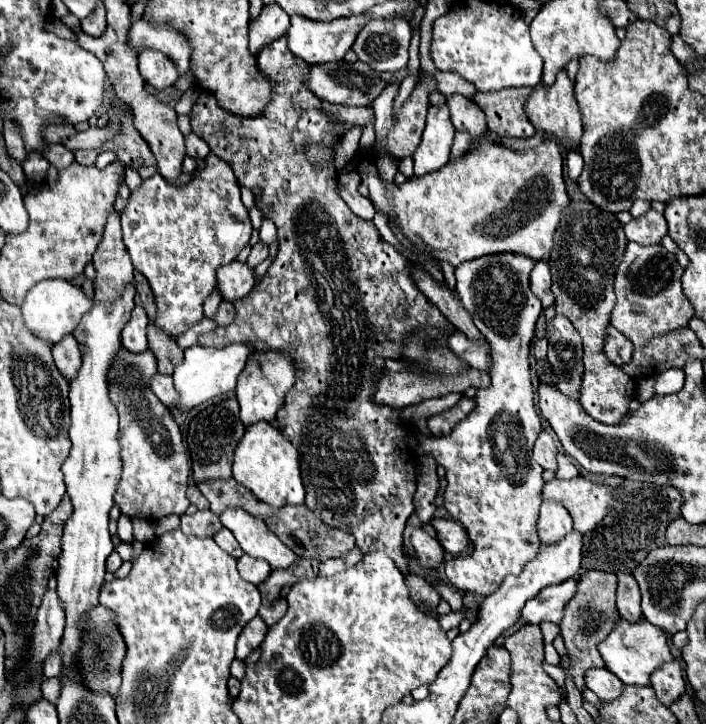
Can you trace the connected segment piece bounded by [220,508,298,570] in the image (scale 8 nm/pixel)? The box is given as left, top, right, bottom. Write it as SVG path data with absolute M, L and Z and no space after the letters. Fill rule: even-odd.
M228 508L220 514L220 520L236 536L246 554L268 560L270 568L288 568L296 562L298 556L288 546L284 546L260 518L254 518L240 508Z

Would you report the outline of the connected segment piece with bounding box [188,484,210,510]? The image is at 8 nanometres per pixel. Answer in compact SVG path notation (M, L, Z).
M190 484L188 486L188 498L190 498L190 502L198 508L198 510L208 510L208 500L202 496L202 492L198 492L198 486L196 484Z

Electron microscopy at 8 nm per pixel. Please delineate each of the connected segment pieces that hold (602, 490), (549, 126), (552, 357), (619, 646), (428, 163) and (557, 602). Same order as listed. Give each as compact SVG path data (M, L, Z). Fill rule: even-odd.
M576 476L572 480L554 478L552 482L546 482L542 498L564 504L574 520L574 530L580 534L592 532L616 502L606 486L592 484L582 476Z
M558 72L556 82L550 88L536 86L532 96L526 104L528 120L534 124L536 132L542 132L546 138L556 138L562 148L566 150L578 150L580 138L582 138L582 120L580 120L580 108L574 98L574 82L566 76L566 72Z
M554 316L548 324L552 338L548 344L548 362L558 378L558 390L572 400L580 400L582 386L582 340L576 328L564 316Z
M620 618L620 622L614 626L608 638L598 644L598 650L606 662L606 668L612 674L616 674L624 684L636 684L636 686L650 686L650 674L658 670L662 664L674 660L668 650L664 630L650 624L648 620L628 624L624 618Z
M430 106L422 142L414 152L414 176L438 172L450 160L450 146L454 140L454 124L450 122L448 106Z
M566 580L556 586L546 586L538 596L526 602L522 610L522 618L530 624L554 622L560 624L564 616L564 606L576 594L576 580Z

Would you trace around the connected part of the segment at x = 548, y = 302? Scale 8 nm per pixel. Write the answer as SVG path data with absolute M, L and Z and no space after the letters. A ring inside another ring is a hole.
M536 262L534 270L530 274L530 288L540 298L544 310L554 304L554 296L552 296L550 286L552 286L552 276L550 276L548 264L546 262Z

